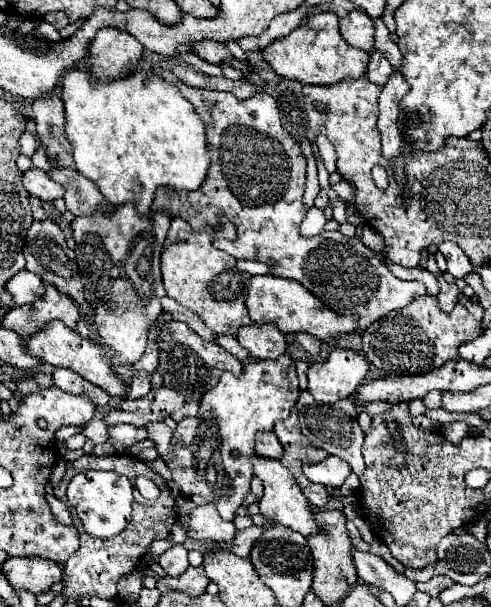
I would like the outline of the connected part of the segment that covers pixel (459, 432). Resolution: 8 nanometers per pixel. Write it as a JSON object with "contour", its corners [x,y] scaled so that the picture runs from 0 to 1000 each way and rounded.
{"contour":[[[945,694],[921,695],[904,702],[902,717],[919,730],[933,731],[943,720],[955,717],[955,700]]]}

